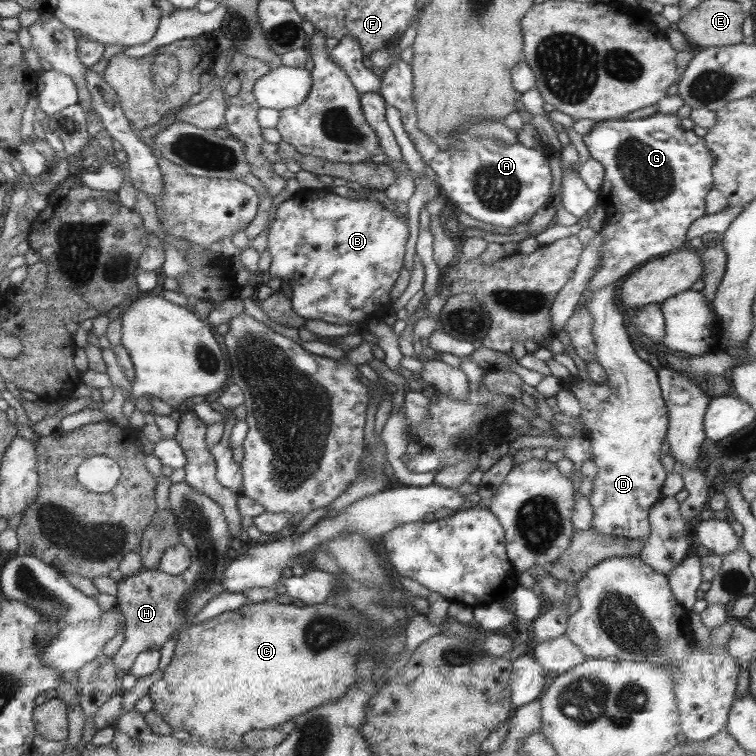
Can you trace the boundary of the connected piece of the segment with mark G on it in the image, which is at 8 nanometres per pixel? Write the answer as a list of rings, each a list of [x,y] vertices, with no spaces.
[[[653,113],[651,116],[648,117],[644,117],[644,118],[637,118],[637,119],[632,119],[632,120],[622,120],[622,119],[615,119],[615,120],[603,120],[603,121],[596,121],[594,123],[594,125],[591,127],[591,130],[587,131],[587,134],[583,134],[582,136],[582,140],[587,148],[587,150],[589,151],[589,154],[591,156],[592,160],[595,160],[596,162],[599,162],[600,166],[604,169],[604,176],[603,176],[603,182],[601,184],[600,190],[598,191],[598,198],[596,199],[596,203],[597,205],[606,213],[606,222],[604,223],[604,226],[600,229],[600,236],[602,236],[602,238],[604,238],[604,244],[600,247],[599,250],[599,264],[597,264],[597,266],[595,266],[595,274],[591,274],[591,280],[589,280],[589,282],[587,282],[587,288],[585,288],[585,290],[588,290],[588,299],[585,302],[585,305],[580,309],[580,310],[575,310],[574,314],[567,318],[567,322],[565,322],[563,329],[565,330],[565,332],[567,333],[567,335],[570,338],[570,344],[568,346],[568,348],[566,350],[563,350],[562,352],[565,354],[568,354],[568,351],[573,351],[575,354],[577,354],[577,356],[579,356],[579,358],[581,358],[581,360],[583,360],[584,362],[587,361],[597,361],[597,358],[595,358],[595,342],[593,342],[593,336],[591,334],[591,325],[593,325],[593,318],[589,317],[588,314],[588,309],[586,308],[586,304],[588,304],[588,300],[590,299],[590,296],[592,296],[592,292],[594,292],[595,289],[599,289],[599,287],[603,287],[603,285],[609,285],[609,283],[614,283],[618,278],[621,278],[622,276],[625,276],[625,274],[629,274],[629,272],[631,272],[631,270],[633,270],[633,268],[635,268],[635,266],[639,266],[639,264],[643,265],[644,263],[646,263],[647,261],[653,259],[653,258],[658,258],[661,256],[664,256],[666,253],[671,252],[671,251],[675,251],[675,250],[679,250],[680,248],[685,246],[686,241],[686,233],[687,230],[689,229],[689,226],[691,226],[691,224],[694,222],[694,220],[697,220],[697,218],[701,218],[701,216],[705,215],[705,196],[707,196],[707,192],[709,192],[709,190],[712,190],[712,177],[711,177],[711,166],[712,163],[714,162],[714,158],[711,156],[711,151],[709,151],[709,149],[707,149],[707,147],[705,146],[705,141],[703,141],[703,137],[698,137],[697,135],[695,135],[695,133],[693,133],[693,131],[690,130],[685,130],[681,127],[680,123],[679,123],[679,118],[677,118],[677,115],[674,114],[661,114],[661,113]]]

